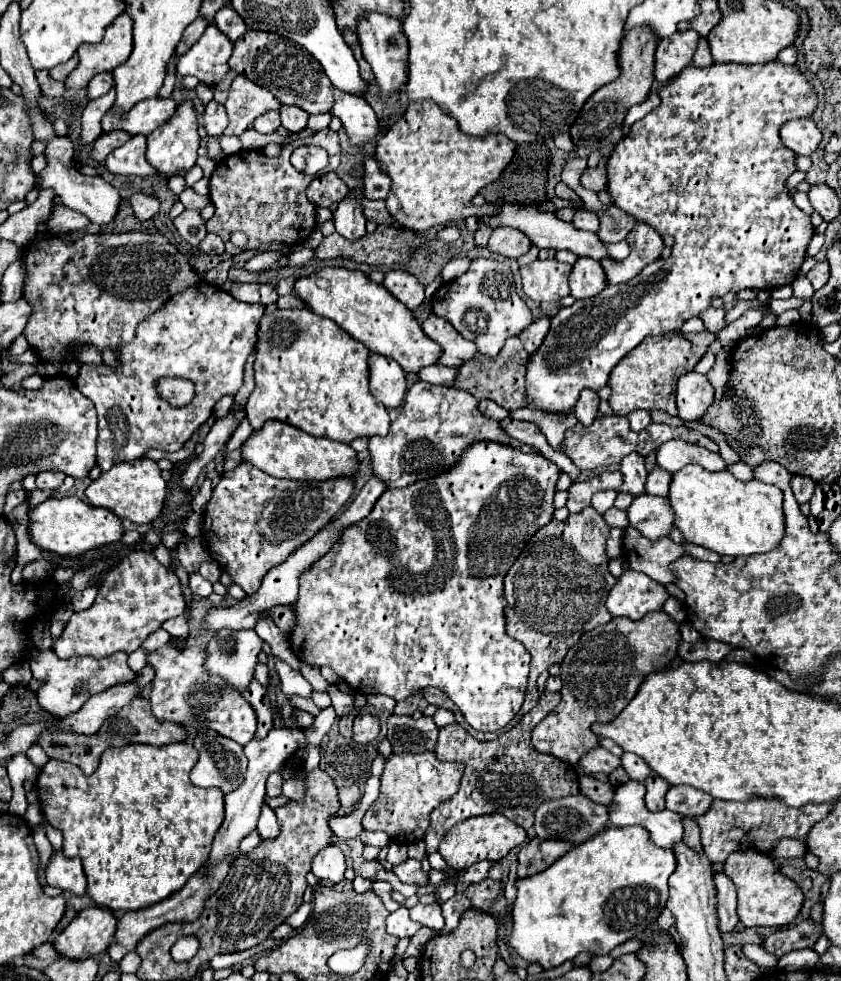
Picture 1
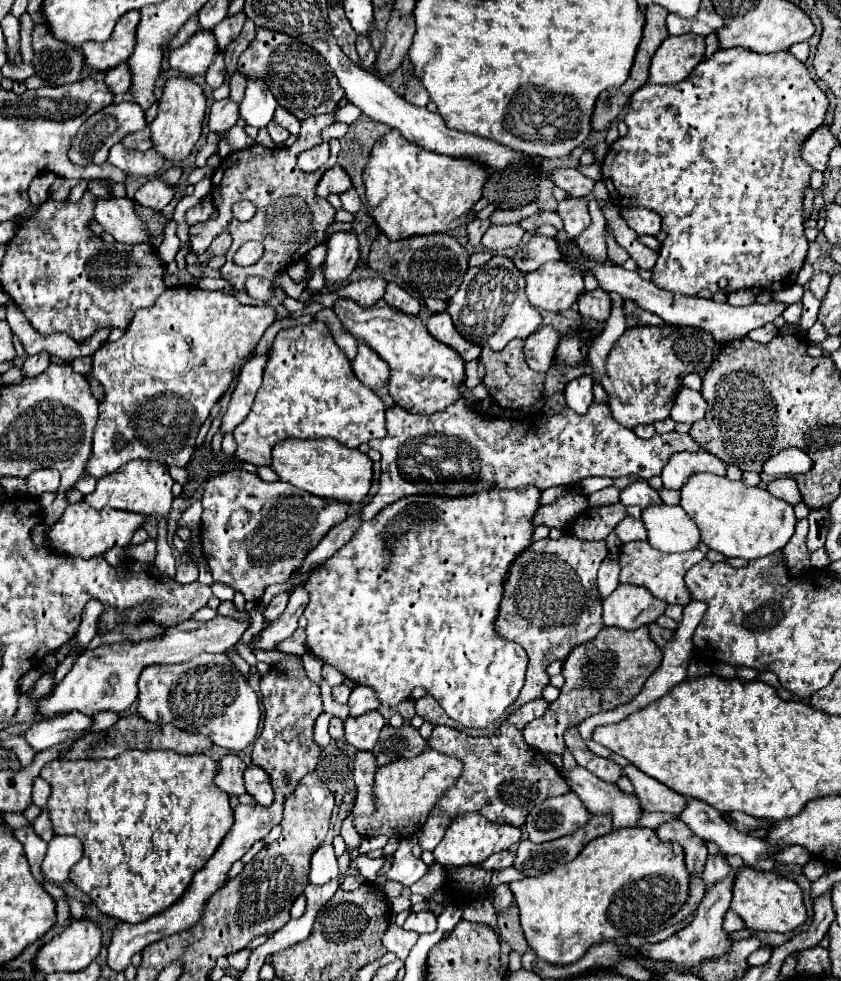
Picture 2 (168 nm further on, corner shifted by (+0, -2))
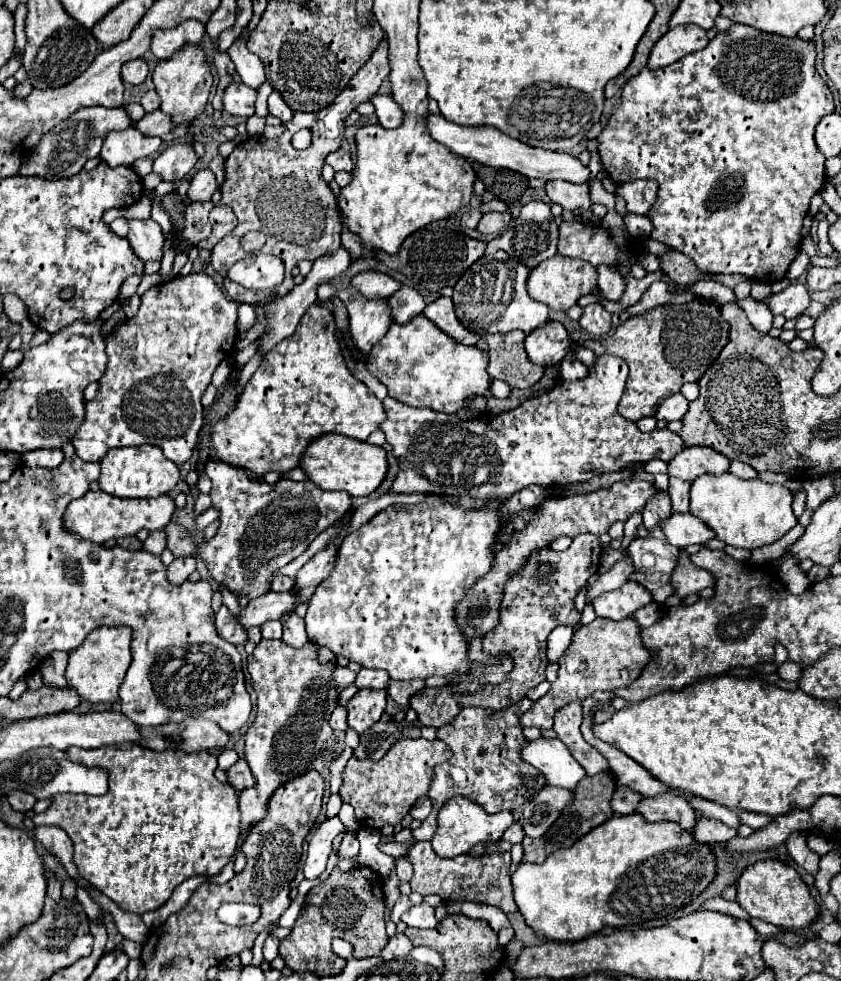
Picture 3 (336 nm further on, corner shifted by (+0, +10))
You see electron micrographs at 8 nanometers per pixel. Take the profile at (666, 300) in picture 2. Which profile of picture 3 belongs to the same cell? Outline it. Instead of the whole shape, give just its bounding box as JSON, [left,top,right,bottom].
[762,284,810,320]

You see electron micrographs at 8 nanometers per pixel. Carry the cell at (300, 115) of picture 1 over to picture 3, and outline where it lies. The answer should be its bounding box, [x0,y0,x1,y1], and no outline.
[268,90,294,124]

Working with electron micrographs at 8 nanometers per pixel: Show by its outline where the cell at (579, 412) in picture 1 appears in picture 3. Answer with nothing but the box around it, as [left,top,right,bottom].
[560,360,588,382]

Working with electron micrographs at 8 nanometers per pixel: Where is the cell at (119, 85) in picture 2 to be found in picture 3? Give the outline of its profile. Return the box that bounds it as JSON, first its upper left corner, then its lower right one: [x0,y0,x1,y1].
[122,60,148,84]

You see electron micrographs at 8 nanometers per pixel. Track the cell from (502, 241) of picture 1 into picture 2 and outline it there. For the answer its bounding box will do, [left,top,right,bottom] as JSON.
[482,224,524,252]

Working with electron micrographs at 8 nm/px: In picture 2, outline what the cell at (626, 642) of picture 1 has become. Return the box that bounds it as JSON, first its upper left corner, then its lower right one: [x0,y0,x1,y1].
[524,626,662,754]

